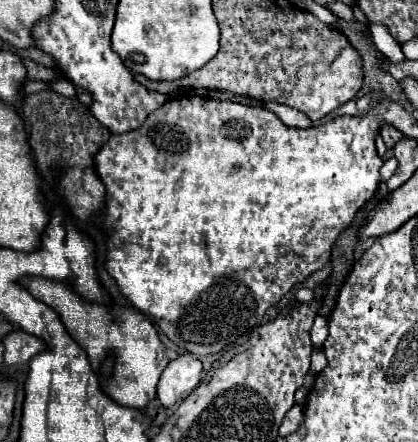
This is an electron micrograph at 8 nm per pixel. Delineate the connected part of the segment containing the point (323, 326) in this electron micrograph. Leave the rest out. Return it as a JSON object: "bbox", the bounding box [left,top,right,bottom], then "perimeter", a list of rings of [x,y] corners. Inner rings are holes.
{"bbox":[311,316,327,348],"perimeter":[[[317,316],[313,322],[313,328],[311,328],[311,342],[313,342],[313,346],[321,348],[325,338],[327,338],[327,320],[323,316]]]}

